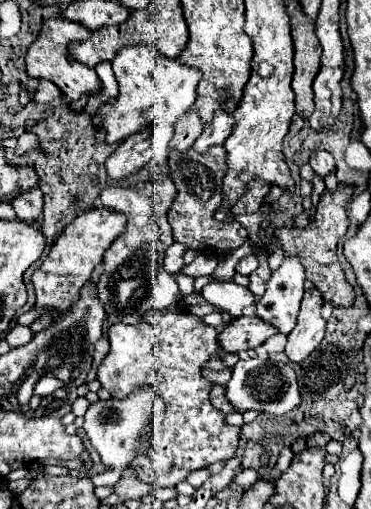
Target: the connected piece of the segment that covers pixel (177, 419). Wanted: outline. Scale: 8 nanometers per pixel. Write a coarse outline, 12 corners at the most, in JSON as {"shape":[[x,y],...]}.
{"shape":[[189,309],[111,325],[97,379],[149,383],[165,437],[131,463],[175,487],[233,457],[241,429],[209,401],[217,329]]}

